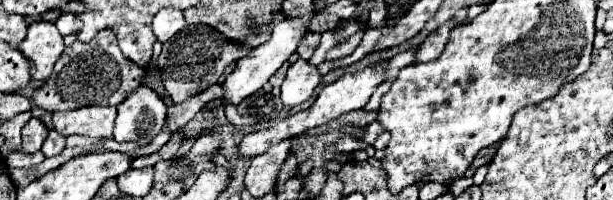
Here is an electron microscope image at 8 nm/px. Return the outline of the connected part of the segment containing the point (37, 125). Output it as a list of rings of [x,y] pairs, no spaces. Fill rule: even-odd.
[[[32,117],[24,129],[22,129],[22,145],[20,145],[20,151],[24,153],[34,153],[34,151],[40,151],[44,139],[48,137],[48,129],[44,127],[44,123],[36,117]]]

